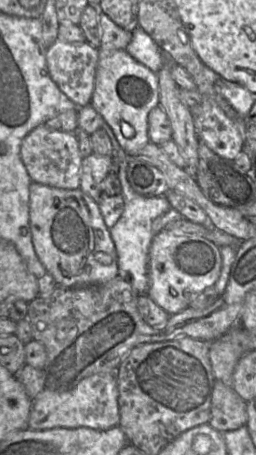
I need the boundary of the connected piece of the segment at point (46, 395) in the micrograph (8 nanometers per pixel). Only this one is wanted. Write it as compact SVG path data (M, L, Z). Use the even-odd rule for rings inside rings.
M112 373L86 377L67 391L54 391L44 388L33 400L28 426L25 429L43 431L54 428L87 427L101 431L108 430L119 426L118 397L117 374Z

